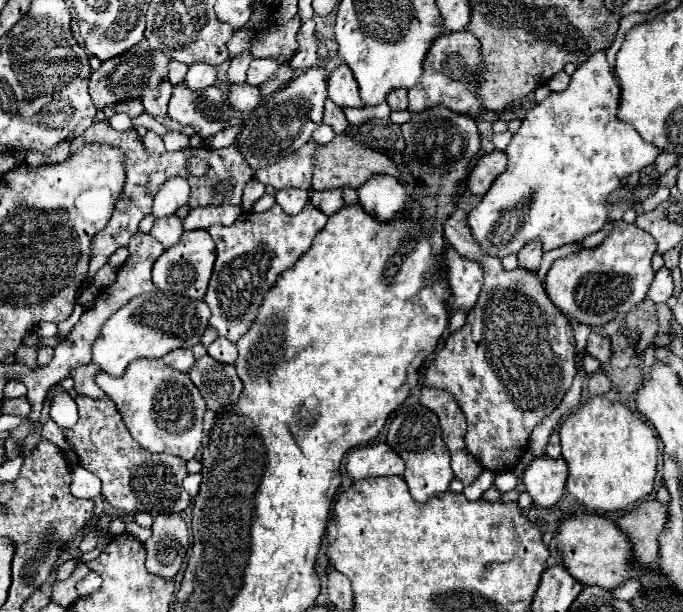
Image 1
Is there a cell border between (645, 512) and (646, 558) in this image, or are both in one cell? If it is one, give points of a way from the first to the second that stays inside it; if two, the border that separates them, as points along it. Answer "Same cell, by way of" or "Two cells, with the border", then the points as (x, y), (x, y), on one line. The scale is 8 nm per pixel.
Same cell, by way of (648, 535)

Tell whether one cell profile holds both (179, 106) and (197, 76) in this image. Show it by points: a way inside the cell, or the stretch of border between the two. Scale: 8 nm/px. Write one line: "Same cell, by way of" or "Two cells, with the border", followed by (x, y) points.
Two cells, with the border (185, 82), (186, 85), (190, 89), (192, 89), (192, 91), (204, 90), (206, 89), (206, 87), (217, 84)

